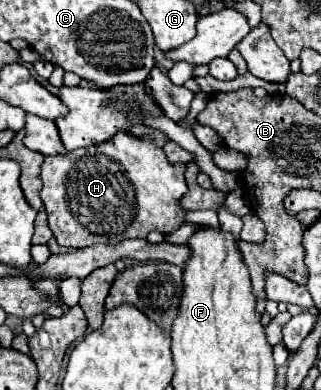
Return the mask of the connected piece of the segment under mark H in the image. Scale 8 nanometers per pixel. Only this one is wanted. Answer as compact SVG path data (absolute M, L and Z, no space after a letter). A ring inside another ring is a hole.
M124 130L102 144L46 156L40 170L44 182L40 196L48 212L48 226L56 242L66 248L84 248L98 242L118 244L126 238L146 238L152 230L170 234L184 222L186 214L178 204L188 192L184 170L186 164L170 164L152 140L140 140ZM84 156L106 156L110 160L80 160Z

